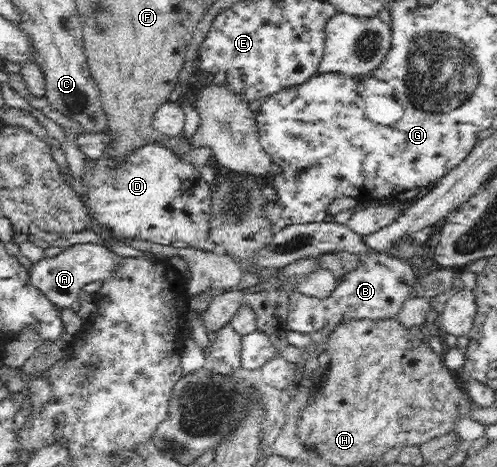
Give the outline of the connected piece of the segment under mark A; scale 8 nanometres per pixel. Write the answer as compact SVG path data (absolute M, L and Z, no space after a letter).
M95 243L74 244L57 256L44 257L29 267L31 285L42 291L47 299L60 309L67 309L79 300L90 282L108 279L121 257L115 256L106 246Z

